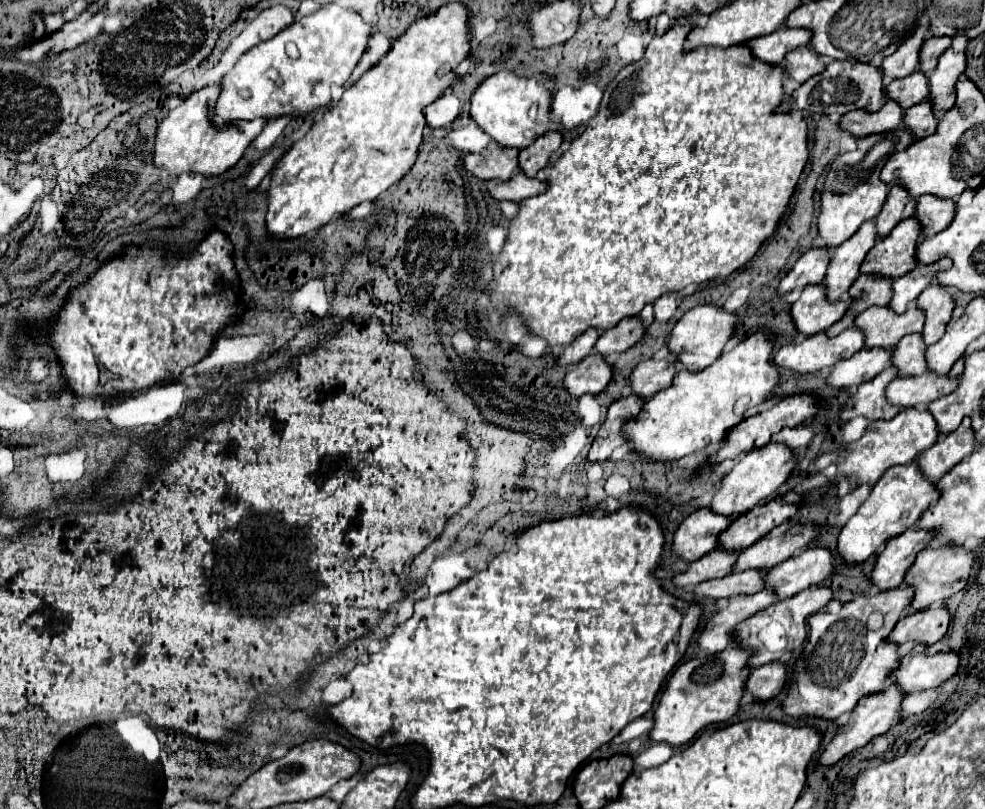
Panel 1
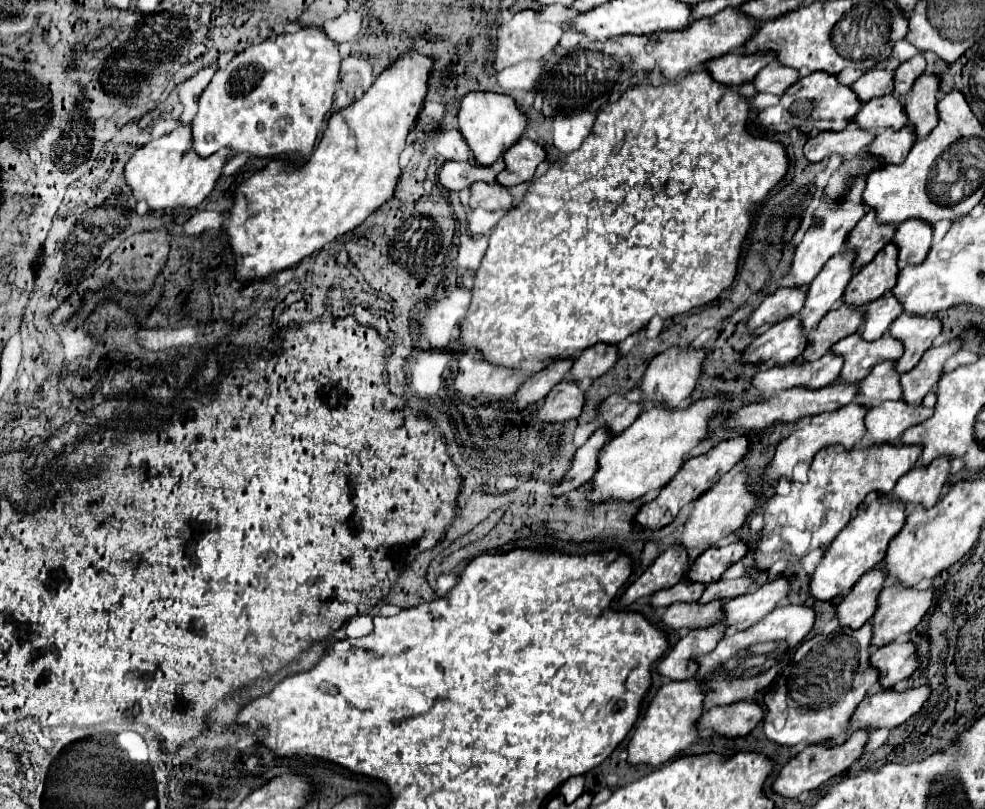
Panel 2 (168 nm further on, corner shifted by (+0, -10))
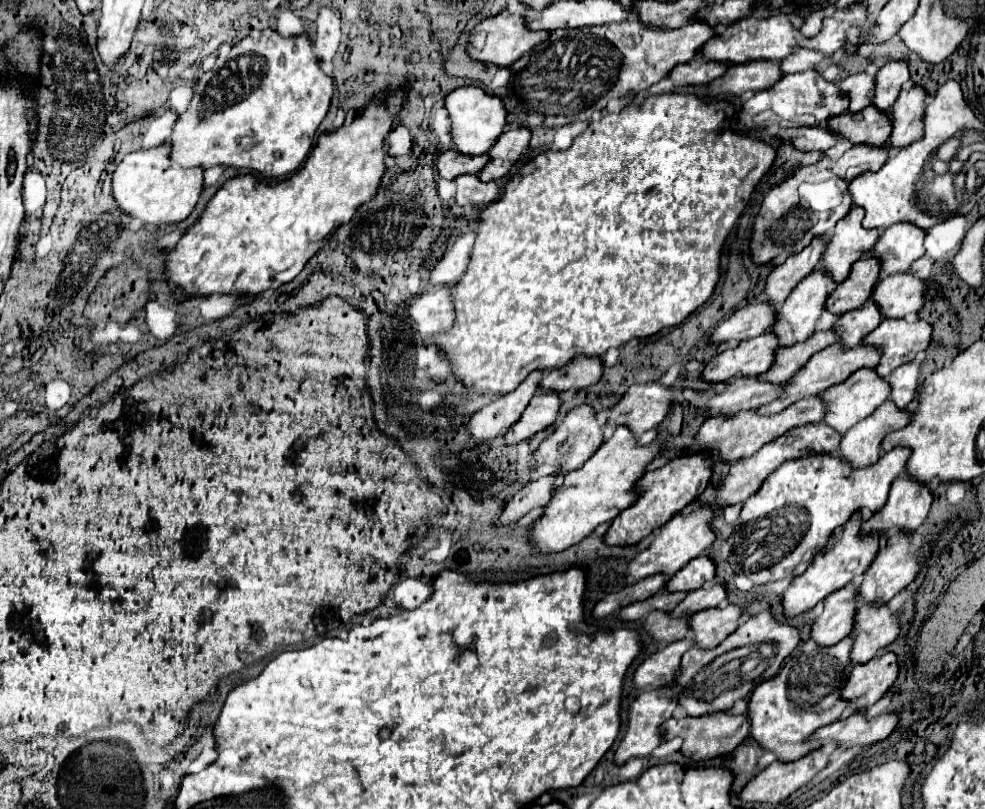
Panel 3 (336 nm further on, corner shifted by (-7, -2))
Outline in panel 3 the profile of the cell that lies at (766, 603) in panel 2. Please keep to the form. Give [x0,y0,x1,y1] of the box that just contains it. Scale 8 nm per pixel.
[688,604,742,650]

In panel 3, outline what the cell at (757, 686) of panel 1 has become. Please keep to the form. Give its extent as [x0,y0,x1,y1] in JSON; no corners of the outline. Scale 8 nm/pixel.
[662,712,748,762]

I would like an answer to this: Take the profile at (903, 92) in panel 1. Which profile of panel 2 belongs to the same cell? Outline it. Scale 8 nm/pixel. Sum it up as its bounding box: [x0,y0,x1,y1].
[853,96,907,130]

